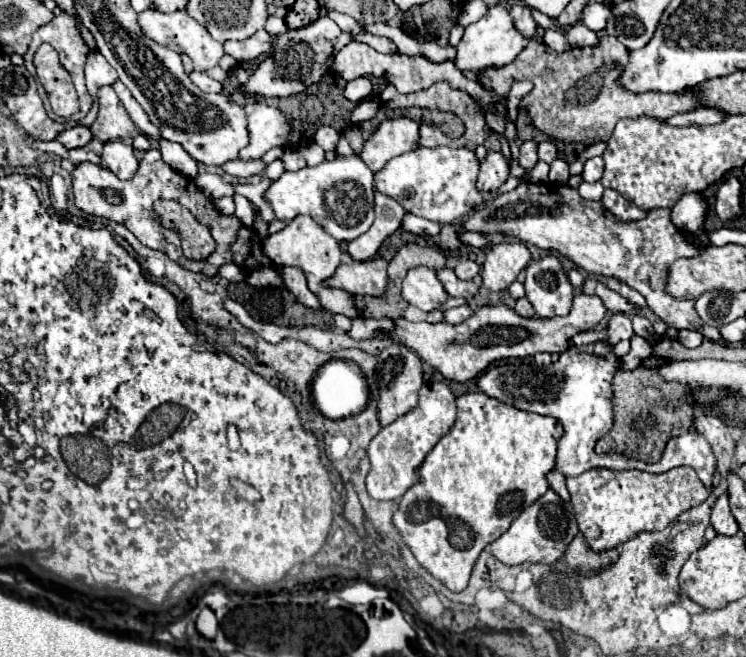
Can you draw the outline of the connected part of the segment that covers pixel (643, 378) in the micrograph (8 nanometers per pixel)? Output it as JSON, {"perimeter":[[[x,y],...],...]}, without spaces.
{"perimeter":[[[638,366],[634,370],[618,370],[614,376],[614,428],[598,440],[596,452],[616,452],[648,464],[660,460],[666,442],[672,436],[686,434],[694,420],[694,404],[690,388],[680,382],[664,380],[656,370]]]}

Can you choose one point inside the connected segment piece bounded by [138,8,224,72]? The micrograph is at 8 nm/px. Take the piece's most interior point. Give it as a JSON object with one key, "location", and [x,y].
{"location":[177,30]}

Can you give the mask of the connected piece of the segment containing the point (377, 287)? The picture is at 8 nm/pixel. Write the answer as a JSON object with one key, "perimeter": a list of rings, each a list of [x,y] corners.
{"perimeter":[[[384,258],[342,264],[326,284],[332,288],[346,290],[352,296],[358,296],[358,294],[384,296],[388,286],[386,268],[388,268],[388,262]]]}

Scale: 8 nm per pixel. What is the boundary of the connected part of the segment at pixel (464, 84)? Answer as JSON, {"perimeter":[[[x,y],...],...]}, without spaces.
{"perimeter":[[[350,40],[336,56],[334,56],[334,70],[344,78],[344,80],[354,80],[354,78],[360,78],[360,76],[386,76],[386,80],[390,84],[396,86],[398,92],[402,94],[408,94],[408,92],[418,92],[418,90],[424,90],[428,86],[432,86],[434,82],[440,82],[440,80],[446,80],[450,82],[454,88],[462,88],[466,90],[480,106],[484,112],[494,112],[496,116],[504,118],[506,122],[510,122],[510,116],[508,116],[508,110],[506,110],[506,104],[502,98],[496,96],[496,92],[492,90],[486,90],[480,82],[472,82],[468,78],[462,76],[462,72],[456,68],[454,62],[442,62],[442,64],[436,64],[436,62],[430,62],[422,56],[404,56],[404,54],[380,54],[376,52],[374,48],[370,48],[368,44],[364,42],[358,42],[358,40]]]}

